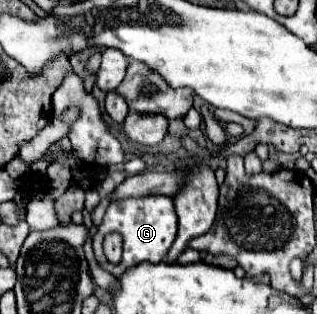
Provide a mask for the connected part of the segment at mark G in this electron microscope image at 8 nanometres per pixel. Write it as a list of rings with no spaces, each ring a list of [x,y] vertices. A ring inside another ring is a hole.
[[[148,195],[144,199],[112,201],[106,209],[106,215],[104,215],[94,239],[92,239],[94,241],[94,253],[96,253],[100,267],[110,271],[114,277],[118,277],[128,267],[134,267],[136,263],[142,263],[142,261],[152,261],[152,263],[166,261],[166,253],[170,251],[170,247],[176,239],[176,231],[178,231],[178,219],[176,219],[176,213],[174,213],[172,197]],[[112,231],[118,231],[124,237],[124,251],[122,251],[122,259],[120,259],[118,265],[110,263],[106,259],[106,255],[102,253],[102,241]]]

